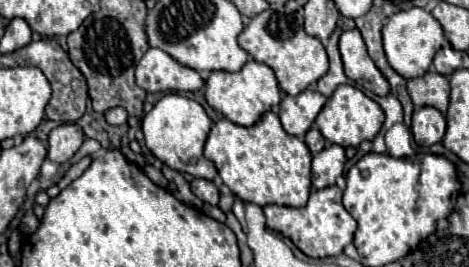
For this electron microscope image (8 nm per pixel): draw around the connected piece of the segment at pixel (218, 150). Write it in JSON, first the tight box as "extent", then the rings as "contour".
{"extent":[205,112,311,208],"contour":[[[265,112],[253,126],[237,126],[227,118],[213,124],[205,142],[205,158],[211,160],[223,184],[245,202],[257,206],[279,204],[303,208],[311,192],[311,152],[307,144],[289,136],[275,112]]]}

